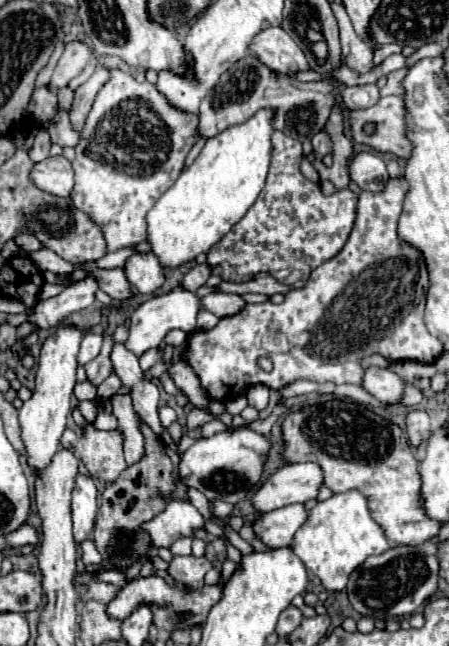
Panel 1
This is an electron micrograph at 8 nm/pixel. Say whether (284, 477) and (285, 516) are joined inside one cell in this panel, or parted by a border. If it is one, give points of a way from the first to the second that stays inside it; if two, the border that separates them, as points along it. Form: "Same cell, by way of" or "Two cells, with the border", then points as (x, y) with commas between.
Two cells, with the border (256, 515), (259, 515), (260, 513), (267, 513), (268, 511), (273, 511), (274, 509), (279, 509), (280, 507), (287, 507), (296, 503), (304, 504)

